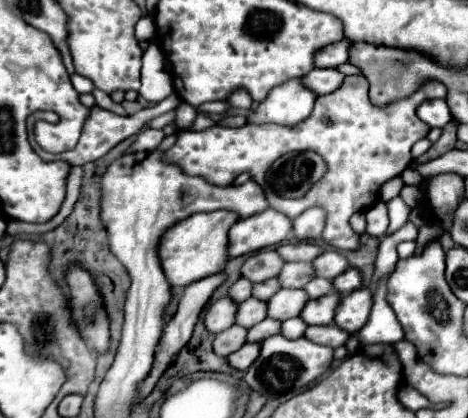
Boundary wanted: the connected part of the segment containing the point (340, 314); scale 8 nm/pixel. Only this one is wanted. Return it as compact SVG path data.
M366 287L356 289L354 293L348 293L338 305L334 323L344 331L358 333L366 325L370 309L372 309L372 291Z

